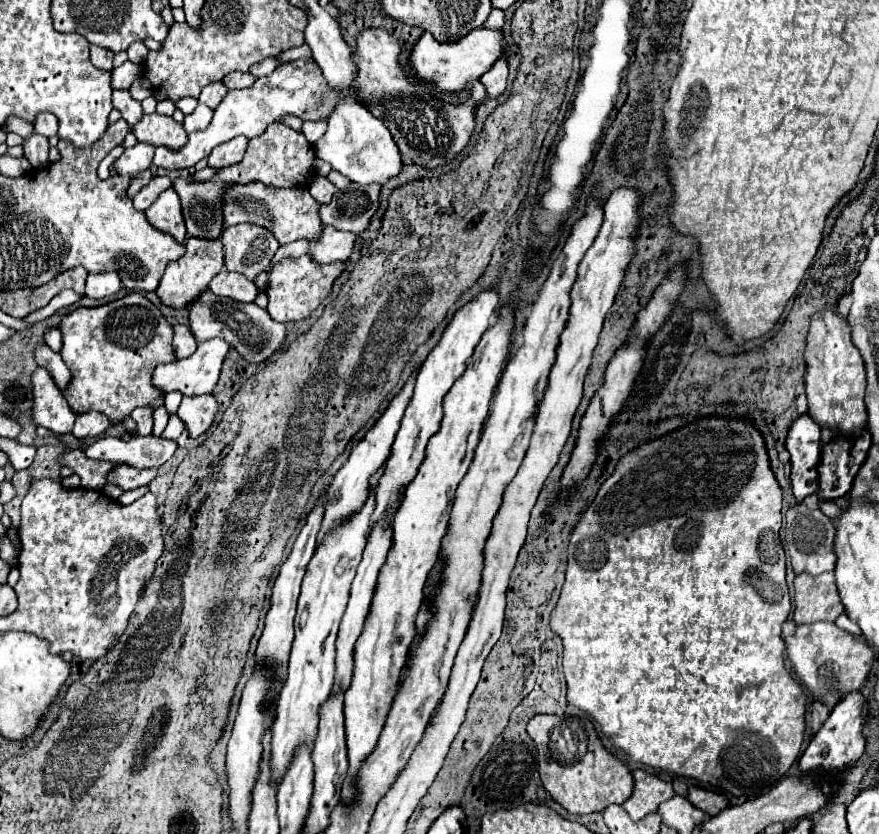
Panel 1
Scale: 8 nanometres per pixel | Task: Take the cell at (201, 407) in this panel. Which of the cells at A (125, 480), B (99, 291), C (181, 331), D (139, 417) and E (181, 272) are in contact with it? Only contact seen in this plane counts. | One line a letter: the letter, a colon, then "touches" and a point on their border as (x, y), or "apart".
A: apart
B: apart
C: apart
D: apart
E: apart

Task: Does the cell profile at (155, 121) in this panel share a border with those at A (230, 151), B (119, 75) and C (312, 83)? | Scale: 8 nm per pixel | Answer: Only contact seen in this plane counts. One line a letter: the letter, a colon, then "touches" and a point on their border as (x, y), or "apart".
A: apart
B: apart
C: touches (172, 147)

